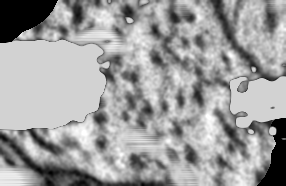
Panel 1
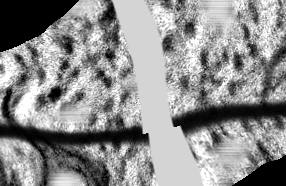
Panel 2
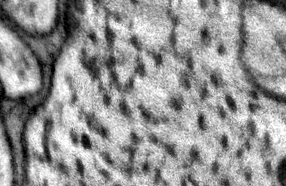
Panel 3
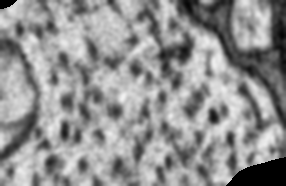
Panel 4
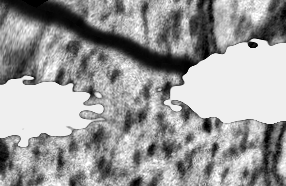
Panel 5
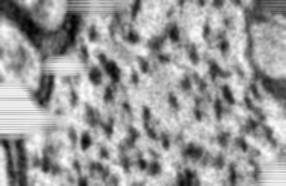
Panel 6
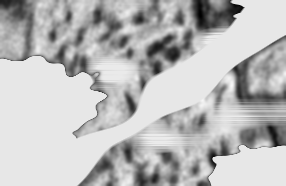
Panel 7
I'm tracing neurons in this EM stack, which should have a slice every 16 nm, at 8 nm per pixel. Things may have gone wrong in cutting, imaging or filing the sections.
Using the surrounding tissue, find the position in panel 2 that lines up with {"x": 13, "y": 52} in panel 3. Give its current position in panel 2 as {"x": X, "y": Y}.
{"x": 30, "y": 174}

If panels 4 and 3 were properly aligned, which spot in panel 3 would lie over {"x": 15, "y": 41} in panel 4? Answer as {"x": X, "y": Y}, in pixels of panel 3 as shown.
{"x": 243, "y": 1}

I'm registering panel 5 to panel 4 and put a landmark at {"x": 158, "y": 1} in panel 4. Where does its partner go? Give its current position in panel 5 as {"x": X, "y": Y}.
{"x": 180, "y": 29}

